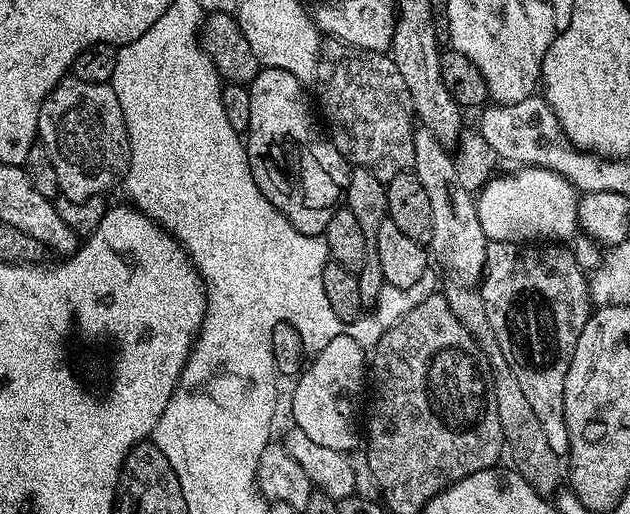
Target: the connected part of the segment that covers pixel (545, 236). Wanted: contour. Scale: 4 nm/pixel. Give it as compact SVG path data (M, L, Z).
M517 167L512 171L514 173L505 173L502 177L491 176L476 194L477 214L486 239L518 243L568 242L579 229L579 193L573 190L576 189L574 182L550 169Z

